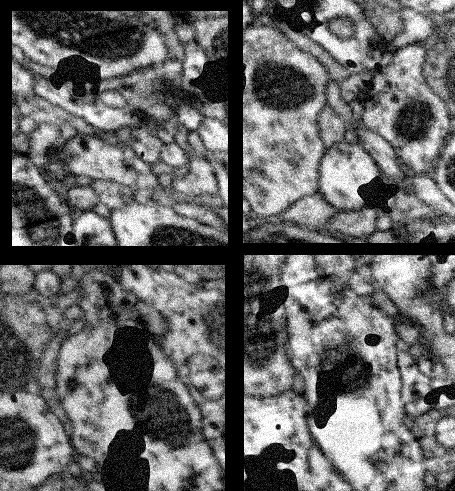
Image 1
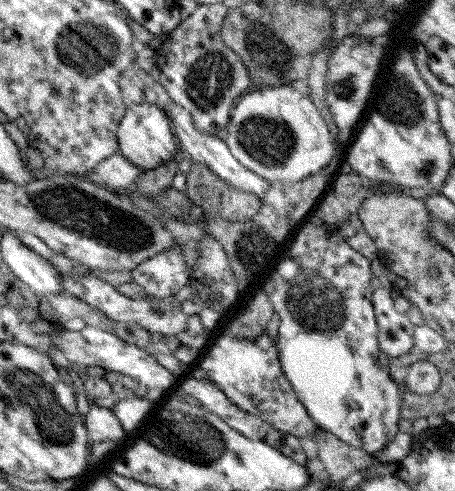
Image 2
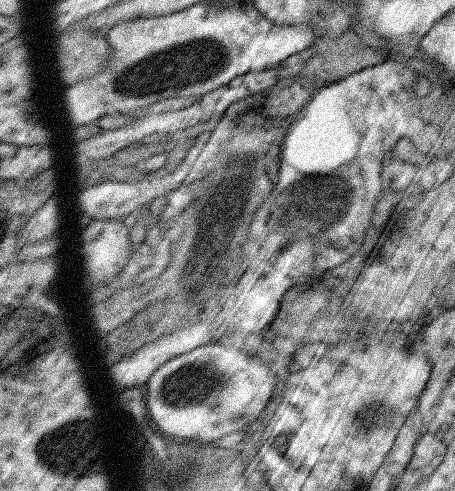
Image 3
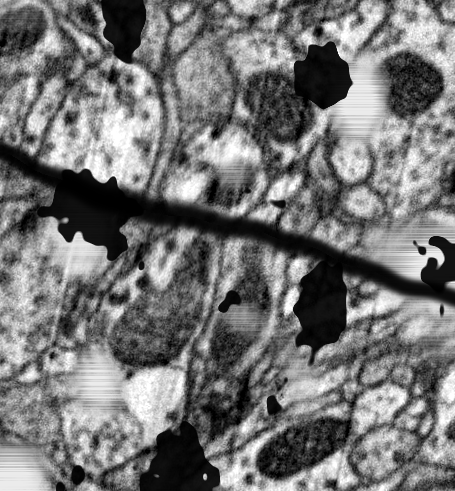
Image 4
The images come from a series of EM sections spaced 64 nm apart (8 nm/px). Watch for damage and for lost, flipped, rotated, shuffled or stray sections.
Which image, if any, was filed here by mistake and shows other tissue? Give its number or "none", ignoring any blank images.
none

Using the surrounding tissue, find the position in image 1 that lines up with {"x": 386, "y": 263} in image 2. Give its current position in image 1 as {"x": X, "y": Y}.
{"x": 405, "y": 321}

